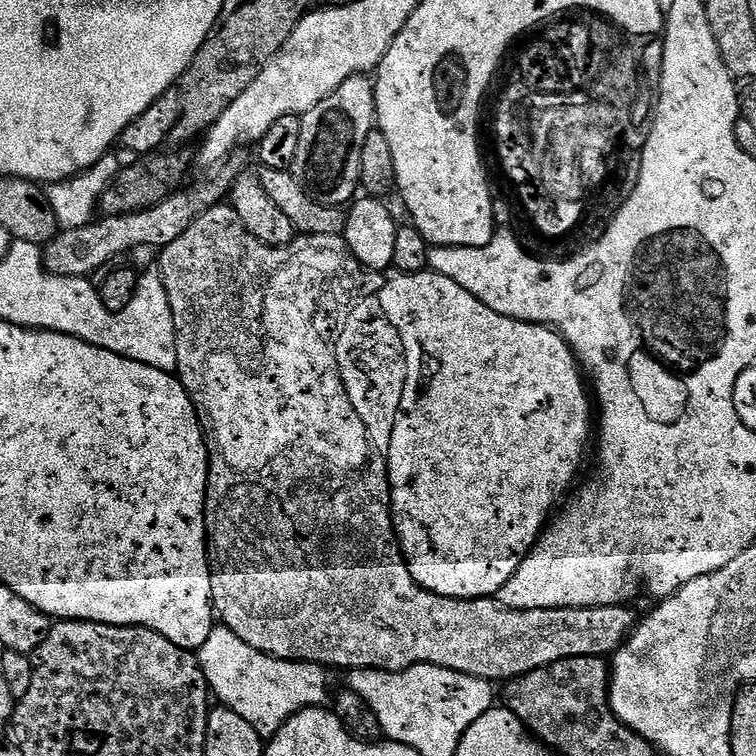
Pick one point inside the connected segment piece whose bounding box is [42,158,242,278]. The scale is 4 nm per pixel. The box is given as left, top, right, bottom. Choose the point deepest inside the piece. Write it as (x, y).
(82, 251)

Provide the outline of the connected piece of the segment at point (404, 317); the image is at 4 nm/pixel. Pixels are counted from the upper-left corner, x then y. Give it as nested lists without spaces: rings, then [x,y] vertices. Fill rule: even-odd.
[[[431,270],[413,276],[396,274],[393,277],[393,280],[385,282],[384,288],[382,284],[379,289],[378,303],[390,317],[396,335],[402,335],[405,343],[410,345],[410,376],[407,379],[410,392],[404,406],[406,418],[400,417],[396,423],[397,437],[391,439],[388,472],[392,491],[392,527],[396,530],[400,552],[404,555],[410,574],[420,588],[459,600],[492,598],[500,593],[506,582],[510,582],[518,566],[522,566],[524,559],[531,554],[550,517],[569,495],[568,487],[575,482],[580,463],[584,460],[584,451],[587,448],[589,451],[594,436],[594,400],[572,347],[554,329],[546,328],[543,324],[527,324],[506,318],[490,310],[490,306],[478,302],[478,298],[474,298],[470,290],[462,290],[458,282],[450,282],[450,278]]]

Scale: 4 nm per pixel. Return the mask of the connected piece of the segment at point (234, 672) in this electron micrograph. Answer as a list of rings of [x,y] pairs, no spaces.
[[[223,626],[213,627],[210,638],[198,649],[202,674],[206,674],[209,693],[223,707],[246,718],[262,738],[278,734],[284,723],[303,708],[324,706],[328,700],[329,669],[322,664],[299,664],[297,660],[274,658],[246,646],[238,634]]]

